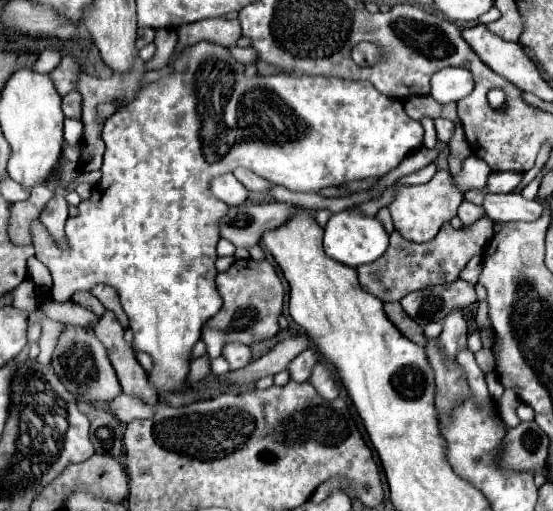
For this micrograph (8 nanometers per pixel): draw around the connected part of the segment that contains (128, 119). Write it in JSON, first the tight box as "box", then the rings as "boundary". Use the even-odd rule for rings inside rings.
{"box":[30,40,424,398],"boundary":[[[206,40],[192,48],[184,48],[170,66],[174,68],[170,76],[162,76],[144,86],[128,106],[106,120],[102,128],[102,140],[106,144],[102,178],[92,188],[90,200],[78,204],[78,216],[66,220],[68,248],[58,248],[40,220],[34,220],[30,226],[36,258],[50,270],[54,280],[54,300],[66,302],[74,292],[90,292],[96,284],[110,284],[116,288],[122,308],[130,318],[134,350],[152,356],[154,368],[148,374],[148,380],[156,394],[162,394],[164,398],[188,388],[186,376],[192,348],[200,340],[206,320],[222,306],[222,298],[214,284],[218,274],[214,262],[218,258],[216,244],[220,240],[220,220],[228,214],[229,207],[210,192],[210,182],[236,168],[252,170],[292,192],[318,192],[350,180],[382,178],[410,152],[422,146],[424,134],[420,122],[406,116],[400,100],[384,96],[366,80],[288,74],[256,74],[248,78],[244,74],[244,64],[236,62],[228,48]],[[224,74],[234,78],[232,92],[222,92]]]}

